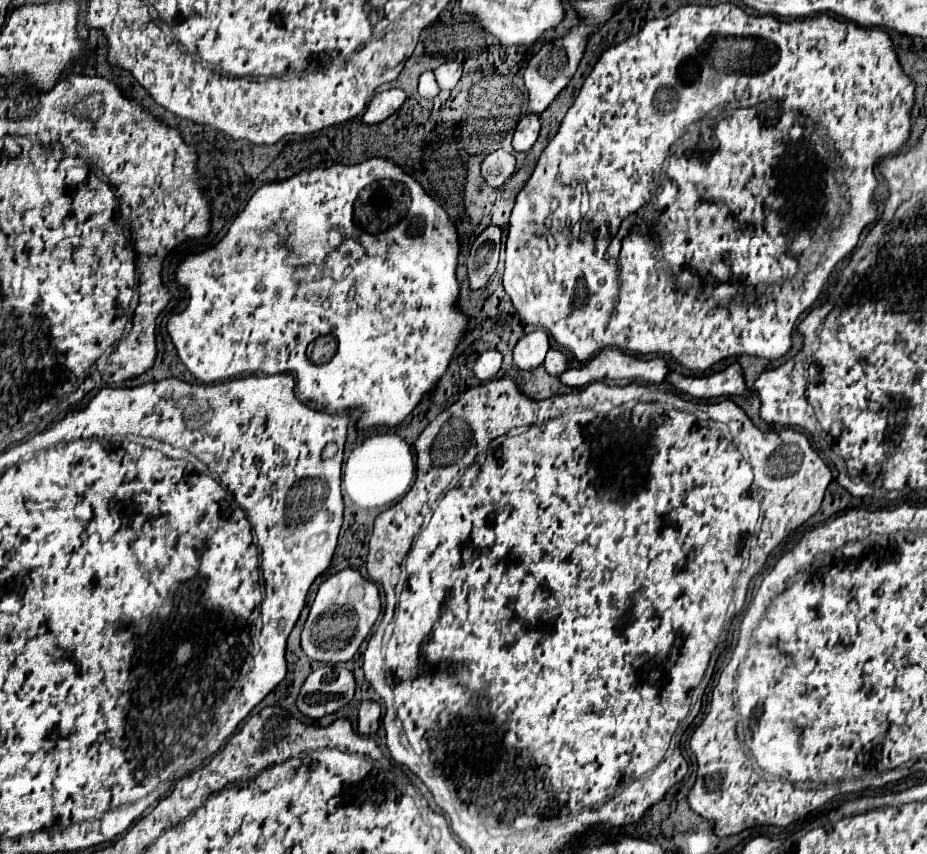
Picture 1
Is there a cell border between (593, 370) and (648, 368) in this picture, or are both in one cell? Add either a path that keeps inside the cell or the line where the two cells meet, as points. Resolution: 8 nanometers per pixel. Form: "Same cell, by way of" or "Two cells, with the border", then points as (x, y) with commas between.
Same cell, by way of (602, 368), (623, 369)

